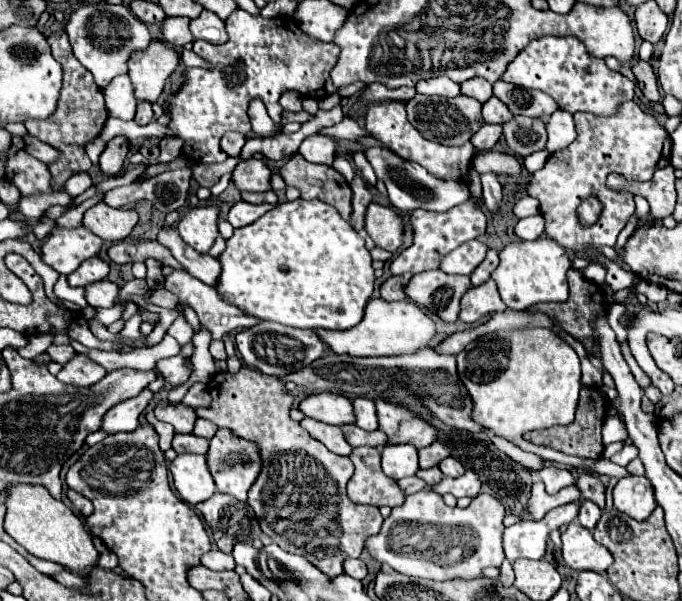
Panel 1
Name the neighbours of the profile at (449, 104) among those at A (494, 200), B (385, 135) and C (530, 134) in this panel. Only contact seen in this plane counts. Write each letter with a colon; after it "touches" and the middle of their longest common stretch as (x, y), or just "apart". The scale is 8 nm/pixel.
A: apart
B: touches (426, 137)
C: apart

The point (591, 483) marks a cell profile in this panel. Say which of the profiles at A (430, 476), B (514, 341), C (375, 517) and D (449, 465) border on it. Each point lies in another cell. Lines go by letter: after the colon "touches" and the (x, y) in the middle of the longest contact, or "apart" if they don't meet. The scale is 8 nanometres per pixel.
A: apart
B: touches (589, 472)
C: apart
D: apart

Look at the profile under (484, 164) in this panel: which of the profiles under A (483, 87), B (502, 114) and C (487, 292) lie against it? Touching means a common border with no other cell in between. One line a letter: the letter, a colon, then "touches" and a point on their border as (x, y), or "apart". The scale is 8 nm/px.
A: apart
B: apart
C: apart

